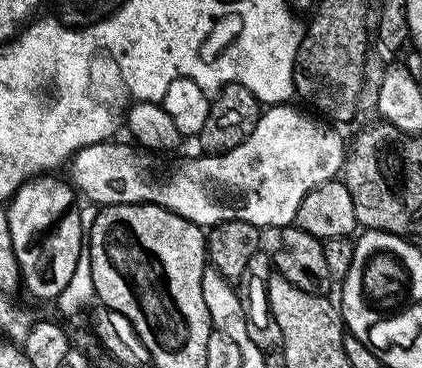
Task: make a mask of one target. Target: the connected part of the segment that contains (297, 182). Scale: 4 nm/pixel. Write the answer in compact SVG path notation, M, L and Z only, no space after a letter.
M290 103L267 106L261 112L253 131L240 145L228 152L216 155L202 153L199 154L200 157L188 159L179 165L172 178L162 183L153 181L150 177L146 161L142 157L144 155L135 146L132 148L126 143L116 143L117 140L114 139L92 144L75 153L68 165L68 177L75 190L81 196L83 194L87 202L99 207L158 205L203 229L226 221L252 223L259 229L287 228L293 224L304 195L312 187L333 180L341 174L346 154L346 141L343 141L333 124L322 119L317 119L317 122L306 112L292 106Z

